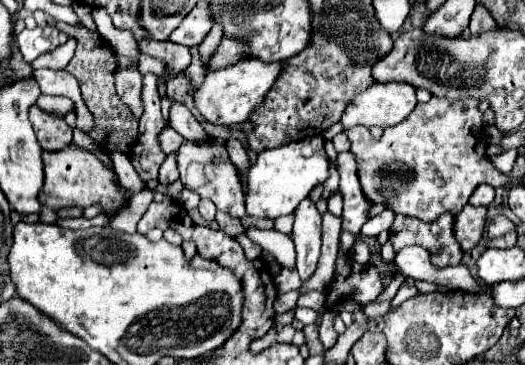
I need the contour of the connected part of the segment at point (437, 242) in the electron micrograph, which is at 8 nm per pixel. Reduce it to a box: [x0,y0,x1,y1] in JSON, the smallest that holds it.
[391,213,463,267]

